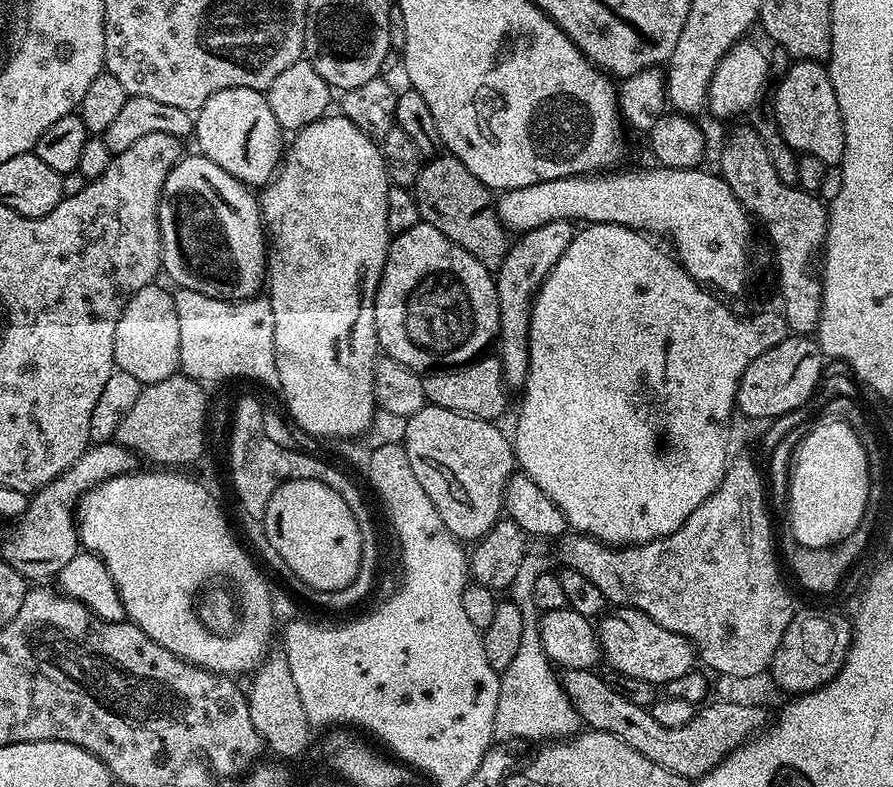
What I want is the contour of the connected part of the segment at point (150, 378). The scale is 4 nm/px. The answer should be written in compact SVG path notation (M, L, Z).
M150 283L130 298L122 310L122 318L118 318L118 330L114 330L116 368L138 378L142 386L175 376L180 367L178 310L174 306L174 295L158 285Z

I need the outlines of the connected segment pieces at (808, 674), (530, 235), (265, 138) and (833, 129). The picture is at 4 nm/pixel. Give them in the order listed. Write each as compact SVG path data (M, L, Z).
M797 611L790 626L786 626L786 634L782 634L782 642L778 642L778 650L774 650L770 677L782 691L792 692L788 694L812 692L835 678L851 645L849 617L847 620L836 612Z
M570 220L546 222L546 226L538 226L529 232L519 233L511 241L506 258L500 269L495 273L496 293L498 294L498 306L500 307L500 335L498 337L500 352L498 351L498 359L504 371L504 383L509 389L515 390L516 388L516 390L520 390L524 387L526 374L528 373L528 335L530 334L532 301L536 299L536 291L540 289L542 282L548 277L550 270L558 262L558 258L562 258L562 254L566 254L566 246L570 246L573 235L574 224Z
M255 88L218 90L195 113L194 141L201 153L210 158L226 174L238 178L249 186L264 186L276 175L282 163L282 130L274 110L270 110L268 97Z
M798 60L789 63L780 85L776 88L776 101L770 104L776 114L778 130L792 151L800 156L813 156L829 166L836 166L844 159L844 119L838 106L838 98L834 94L832 80L828 77L827 67L818 60Z

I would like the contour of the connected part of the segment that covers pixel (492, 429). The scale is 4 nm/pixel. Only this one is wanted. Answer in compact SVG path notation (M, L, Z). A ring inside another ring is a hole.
M425 403L418 414L407 417L407 422L403 443L406 458L410 458L410 470L414 470L418 486L434 502L438 518L461 542L483 540L501 519L504 491L518 468L513 441L504 437L499 423L442 410L442 406L430 403Z

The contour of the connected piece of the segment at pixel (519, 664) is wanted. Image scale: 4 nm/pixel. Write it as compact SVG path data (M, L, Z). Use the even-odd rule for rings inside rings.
M535 550L525 553L521 565L518 566L517 577L508 589L508 598L522 612L523 628L517 657L500 673L498 710L494 710L494 736L500 742L516 738L555 742L575 737L582 728L576 705L568 697L568 691L564 688L557 669L541 648L540 611L534 606L535 580L553 569L555 564L555 557L551 553L548 555Z

